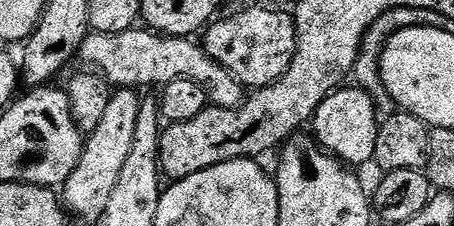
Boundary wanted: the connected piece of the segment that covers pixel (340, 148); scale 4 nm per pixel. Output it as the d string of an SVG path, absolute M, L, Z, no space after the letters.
M339 87L337 92L331 92L329 98L325 100L317 112L314 113L312 121L312 132L319 144L330 153L331 156L337 156L343 164L347 166L358 166L354 164L370 164L374 159L376 150L376 138L380 127L380 119L377 110L374 108L373 98L370 97L365 87L346 88Z

